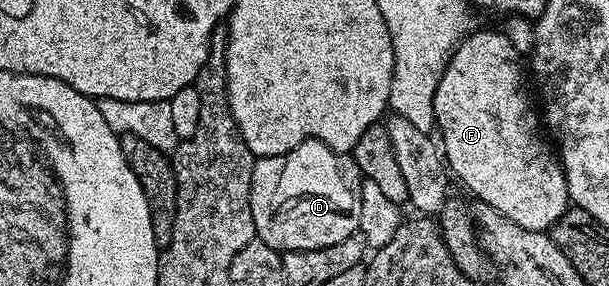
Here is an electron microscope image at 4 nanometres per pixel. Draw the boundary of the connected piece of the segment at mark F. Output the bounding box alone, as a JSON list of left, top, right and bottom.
[434,31,570,233]

